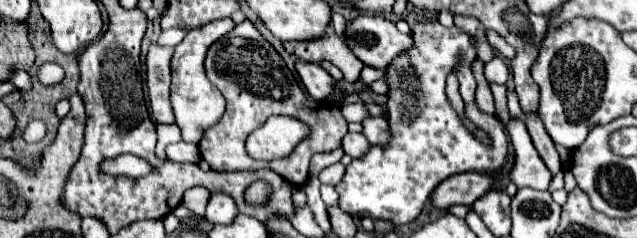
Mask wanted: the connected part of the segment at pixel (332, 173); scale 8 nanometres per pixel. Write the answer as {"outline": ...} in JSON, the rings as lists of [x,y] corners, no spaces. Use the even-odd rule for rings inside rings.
{"outline":[[[335,163],[335,165],[329,165],[327,169],[323,169],[319,173],[319,181],[327,183],[327,185],[337,185],[341,181],[343,173],[345,173],[345,167],[341,163]]]}

